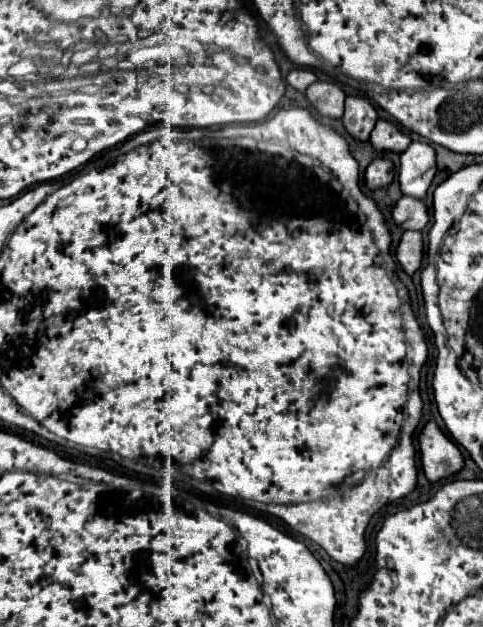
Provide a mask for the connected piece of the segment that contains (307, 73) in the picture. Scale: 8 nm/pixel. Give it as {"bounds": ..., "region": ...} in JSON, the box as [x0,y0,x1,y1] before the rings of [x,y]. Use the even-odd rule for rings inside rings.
{"bounds":[286,67,318,91],"region":[[[300,67],[300,69],[292,69],[286,77],[286,83],[292,85],[298,91],[306,91],[306,87],[310,87],[314,81],[318,81],[318,75],[312,69]]]}

